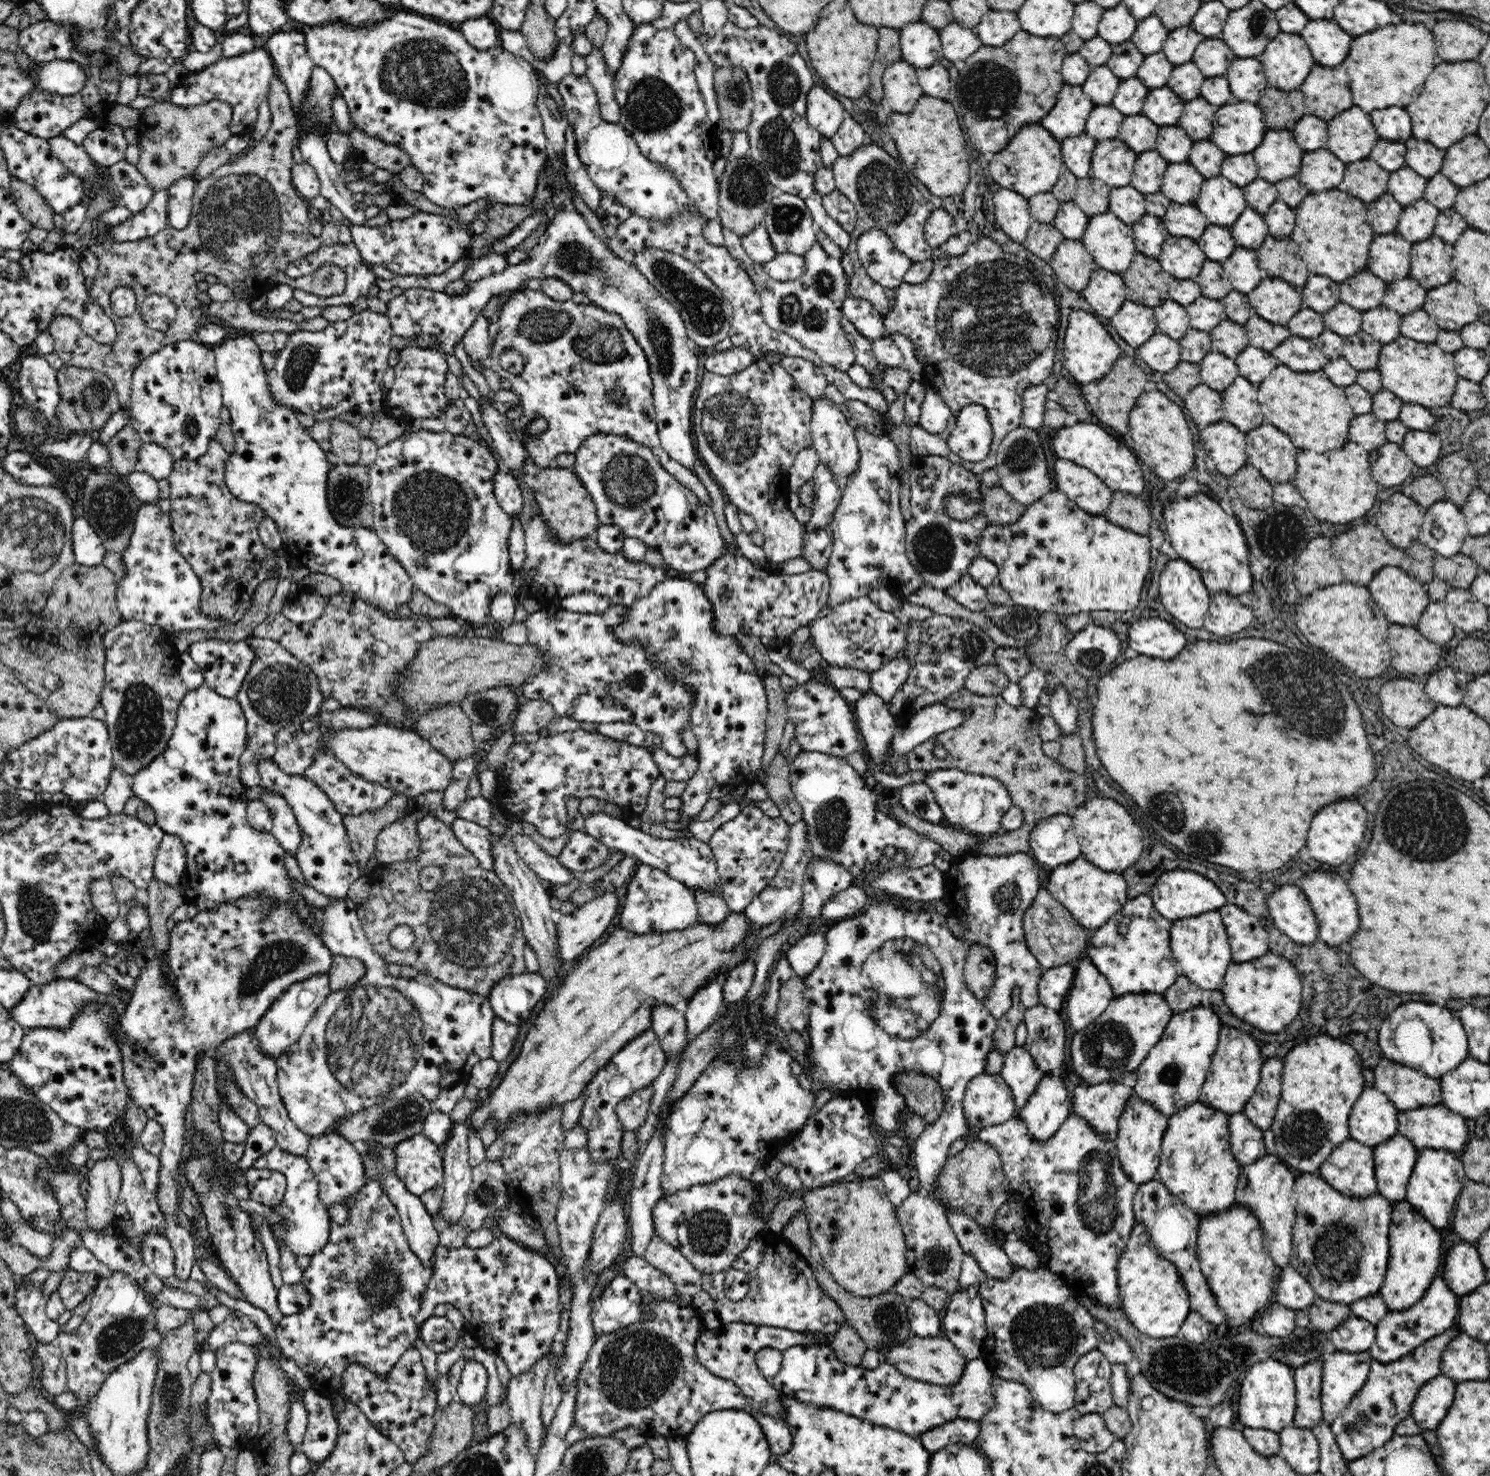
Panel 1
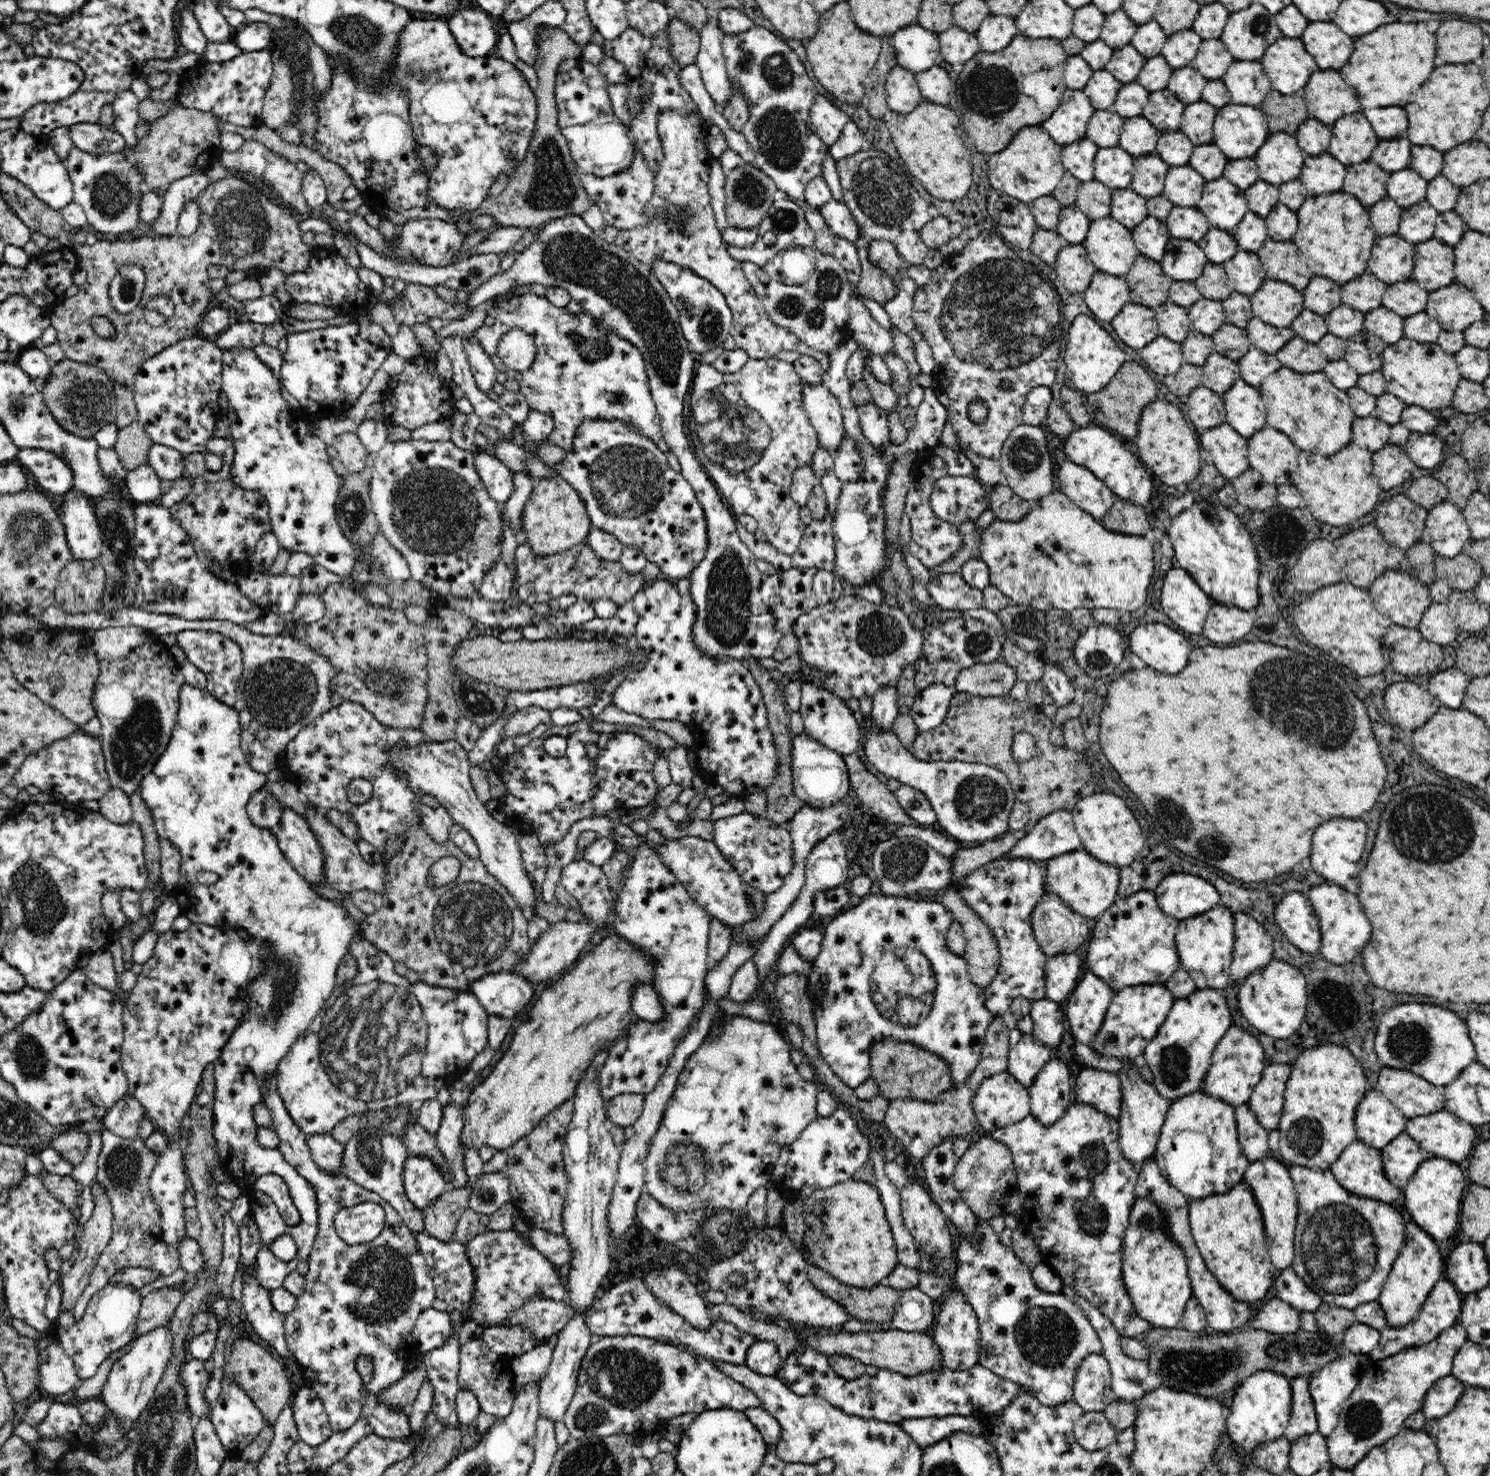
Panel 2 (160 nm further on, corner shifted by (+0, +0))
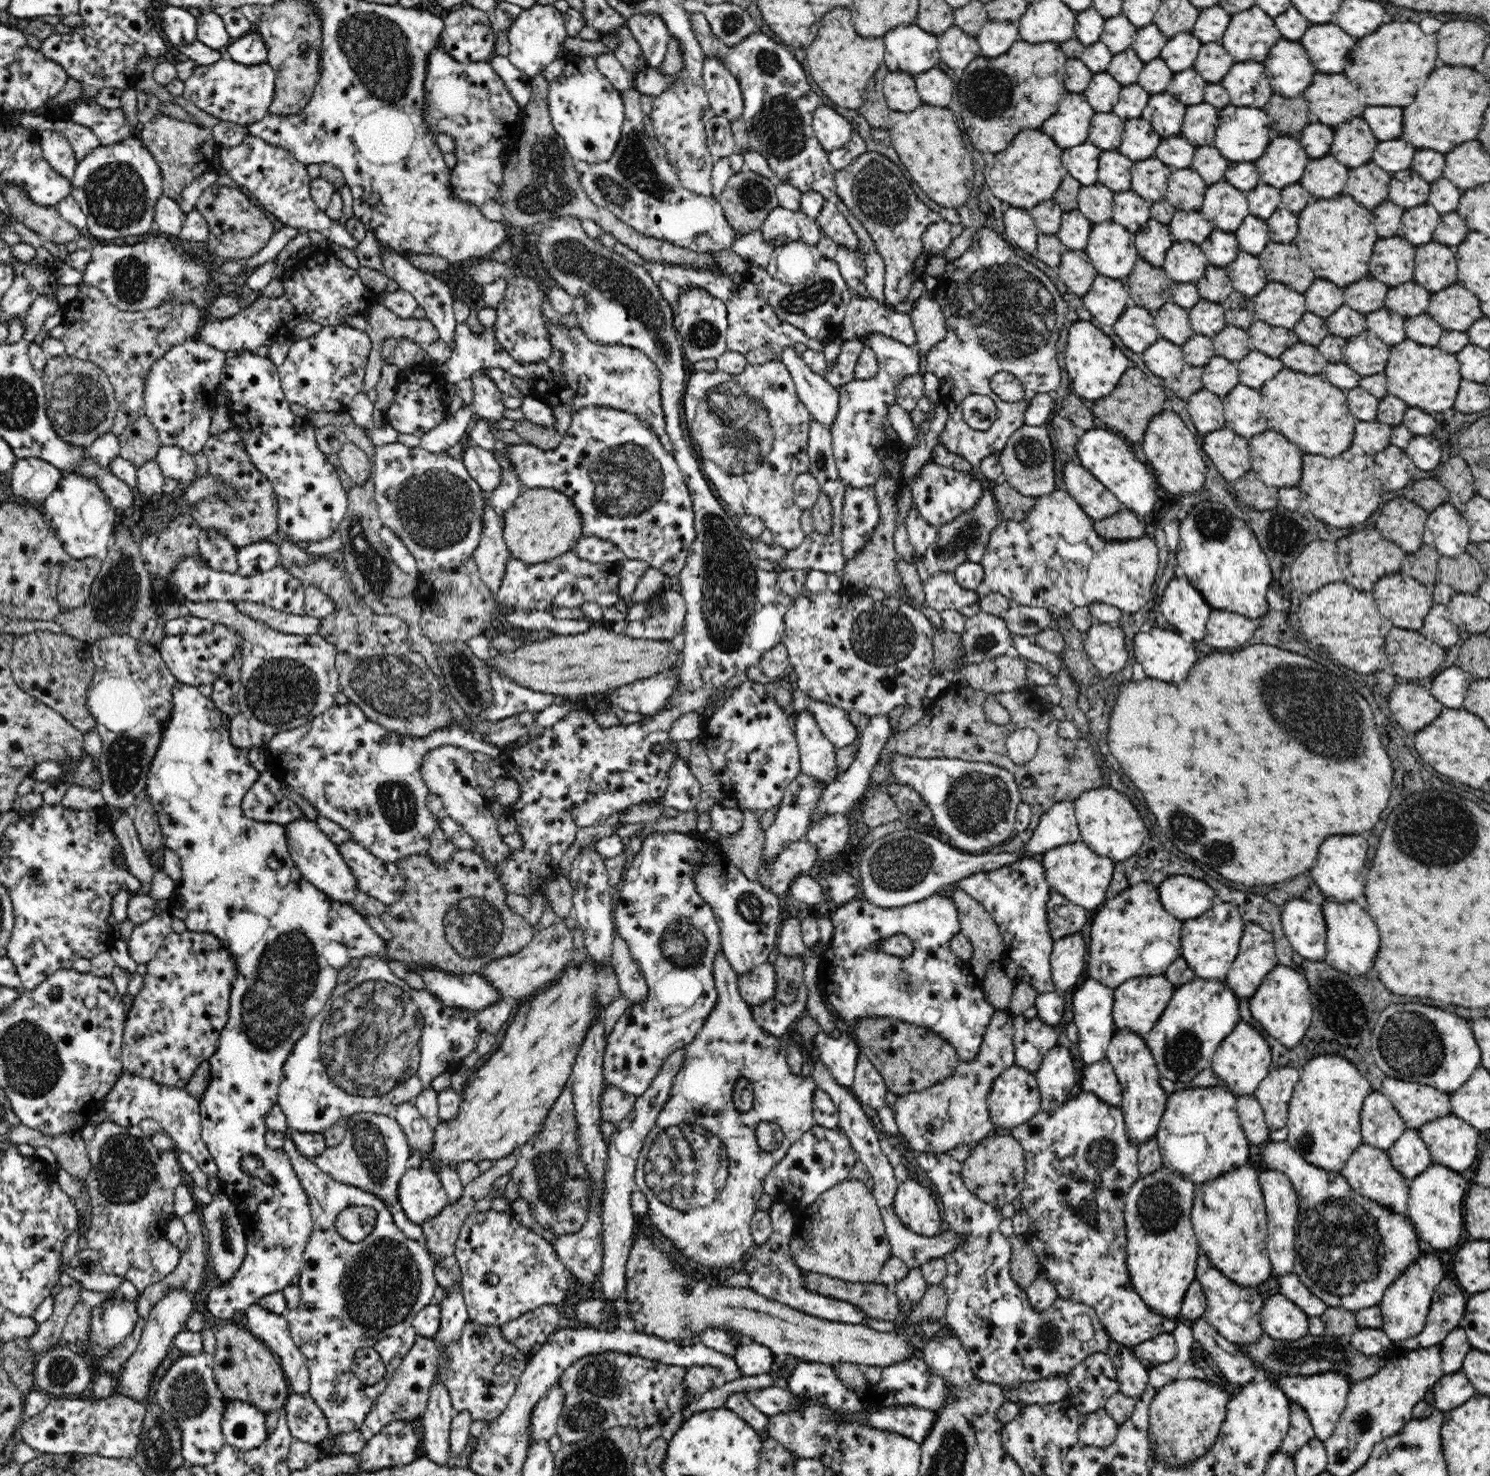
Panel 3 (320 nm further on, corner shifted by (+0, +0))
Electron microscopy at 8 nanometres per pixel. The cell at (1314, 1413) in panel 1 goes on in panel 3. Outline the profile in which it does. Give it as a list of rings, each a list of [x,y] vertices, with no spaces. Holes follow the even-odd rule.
[[[1291,1403],[1289,1409],[1290,1426],[1283,1438],[1280,1451],[1293,1458],[1295,1452],[1315,1438],[1315,1430],[1306,1411],[1299,1404]]]

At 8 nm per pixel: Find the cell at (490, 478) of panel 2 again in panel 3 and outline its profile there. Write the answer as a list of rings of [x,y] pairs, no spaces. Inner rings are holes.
[[[465,441],[462,454],[464,466],[470,477],[480,486],[486,495],[492,493],[500,482],[500,465],[491,450],[469,444]]]

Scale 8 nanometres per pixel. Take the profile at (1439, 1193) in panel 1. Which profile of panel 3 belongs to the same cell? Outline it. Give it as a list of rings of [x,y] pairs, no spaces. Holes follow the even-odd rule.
[[[1435,1164],[1414,1178],[1410,1183],[1410,1196],[1405,1214],[1411,1220],[1416,1235],[1428,1242],[1432,1248],[1452,1248],[1462,1238],[1465,1229],[1465,1198],[1471,1186],[1464,1175]]]

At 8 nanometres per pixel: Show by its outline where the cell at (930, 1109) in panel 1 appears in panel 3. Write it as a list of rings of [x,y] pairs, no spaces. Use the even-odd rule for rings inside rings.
[[[868,1016],[860,1018],[854,1022],[855,1036],[869,1059],[883,1076],[884,1082],[889,1091],[902,1095],[908,1092],[920,1092],[925,1088],[930,1088],[948,1078],[956,1070],[959,1059],[956,1049],[939,1034],[932,1032],[927,1026],[920,1024],[910,1024],[889,1018],[889,1016]]]

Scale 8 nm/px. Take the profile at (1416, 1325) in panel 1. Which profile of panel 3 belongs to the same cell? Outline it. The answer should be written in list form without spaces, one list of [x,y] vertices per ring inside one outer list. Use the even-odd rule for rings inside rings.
[[[1441,1280],[1436,1287],[1427,1323],[1422,1332],[1405,1341],[1392,1342],[1393,1350],[1416,1350],[1428,1348],[1442,1342],[1449,1332],[1459,1326],[1466,1312],[1466,1296],[1454,1280]]]

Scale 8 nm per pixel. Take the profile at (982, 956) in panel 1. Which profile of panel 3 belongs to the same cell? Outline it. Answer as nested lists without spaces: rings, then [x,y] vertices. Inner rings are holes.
[[[955,890],[951,899],[954,901],[957,911],[959,912],[961,933],[965,934],[970,939],[973,946],[973,957],[969,959],[968,962],[974,975],[982,978],[987,972],[992,960],[999,961],[1002,958],[1004,947],[1003,936],[1001,935],[996,921],[992,918],[992,915],[965,890]]]

